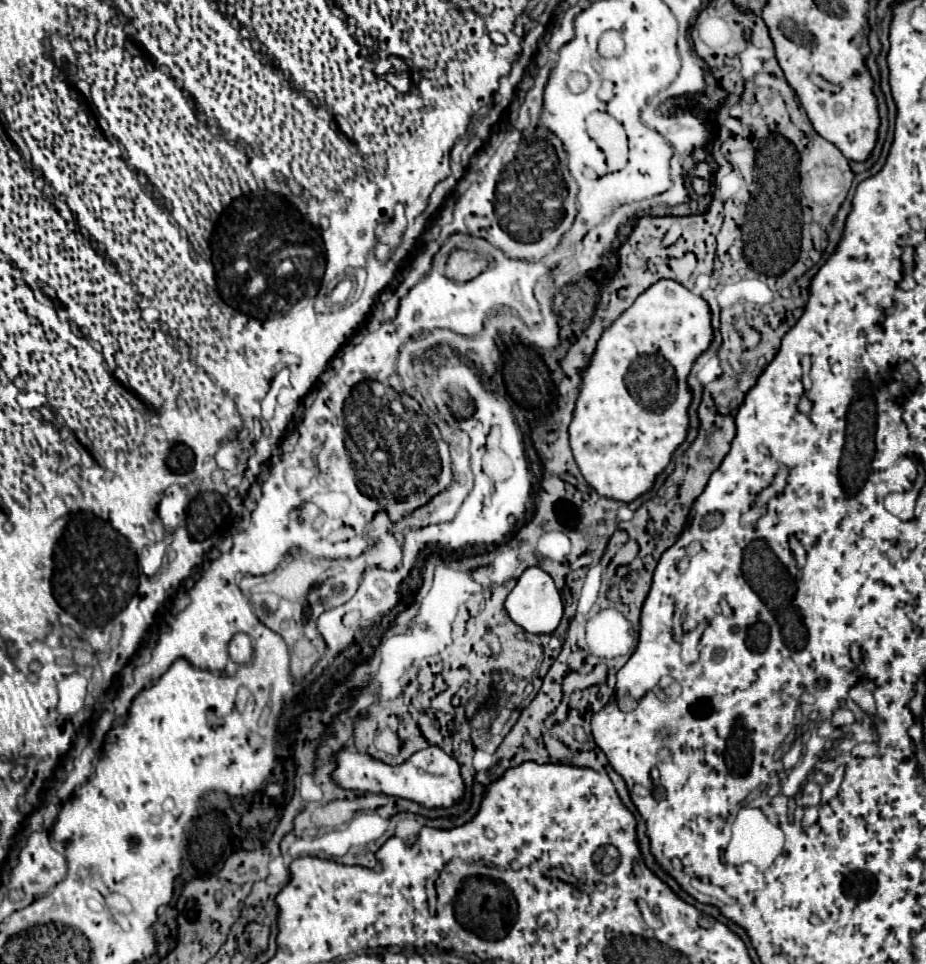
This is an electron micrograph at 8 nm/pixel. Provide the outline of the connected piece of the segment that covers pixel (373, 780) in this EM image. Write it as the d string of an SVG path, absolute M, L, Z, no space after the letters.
M345 746L335 754L335 764L337 766L331 772L331 778L343 790L391 794L391 796L415 800L427 808L453 806L464 795L464 783L459 774L457 760L449 754L445 754L439 746L429 746L425 750L415 752L409 758L409 768L404 768L405 763L400 767L389 767L365 752L353 752L351 746Z

